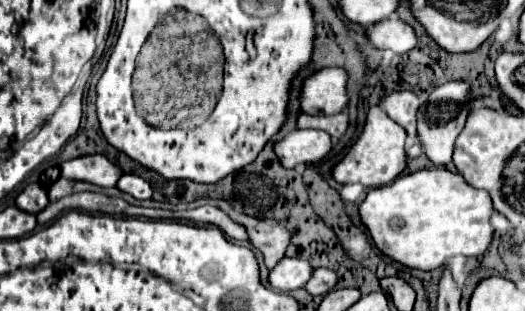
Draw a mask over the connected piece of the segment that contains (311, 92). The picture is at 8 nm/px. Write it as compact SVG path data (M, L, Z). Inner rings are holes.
M320 69L302 87L302 111L310 115L336 115L348 105L348 73L344 69Z

